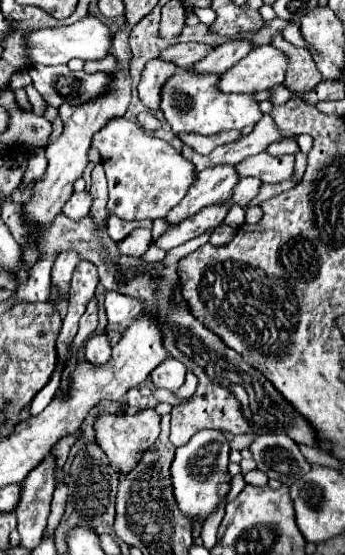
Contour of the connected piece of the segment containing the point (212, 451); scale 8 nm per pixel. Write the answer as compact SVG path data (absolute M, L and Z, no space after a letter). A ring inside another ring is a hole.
M203 429L197 431L187 445L177 447L173 465L171 465L171 481L173 493L179 503L179 509L195 521L197 517L207 517L219 503L219 499L229 491L229 441L221 431Z

